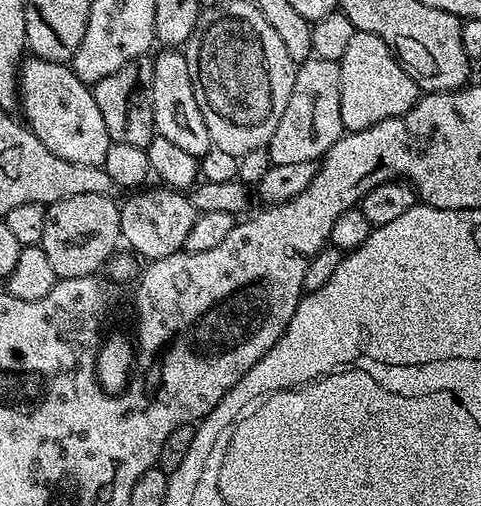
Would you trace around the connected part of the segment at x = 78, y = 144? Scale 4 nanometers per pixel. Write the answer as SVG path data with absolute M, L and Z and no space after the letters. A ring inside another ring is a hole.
M28 57L19 71L19 101L26 125L49 152L57 152L61 160L73 160L73 164L103 165L111 137L105 132L92 87L82 82L70 65Z

